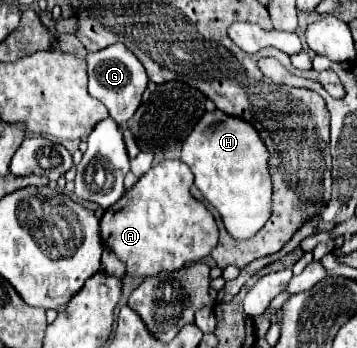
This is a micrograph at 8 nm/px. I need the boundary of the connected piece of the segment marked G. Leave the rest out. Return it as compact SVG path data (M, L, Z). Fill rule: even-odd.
M120 42L112 44L100 52L88 54L86 66L88 66L88 92L108 108L110 116L118 124L124 124L138 110L142 94L148 86L148 76L144 72L144 66Z

